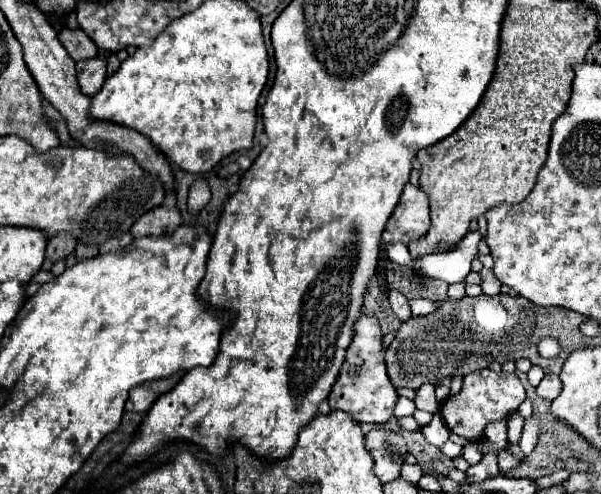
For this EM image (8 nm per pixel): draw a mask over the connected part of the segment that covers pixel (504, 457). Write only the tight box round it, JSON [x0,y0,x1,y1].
[499,448,519,472]

